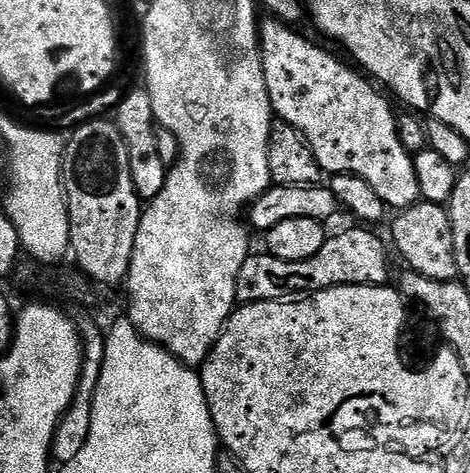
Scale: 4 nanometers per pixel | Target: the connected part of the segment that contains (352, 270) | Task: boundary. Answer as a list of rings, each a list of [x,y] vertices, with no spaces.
[[[354,227],[358,229],[346,229],[343,233],[327,236],[324,247],[312,259],[307,261],[285,261],[276,259],[269,251],[255,252],[240,267],[240,275],[236,279],[236,295],[238,305],[251,305],[261,301],[284,301],[297,298],[299,295],[319,293],[325,289],[331,289],[337,285],[385,285],[390,277],[390,253],[386,245],[373,233],[370,227]]]

